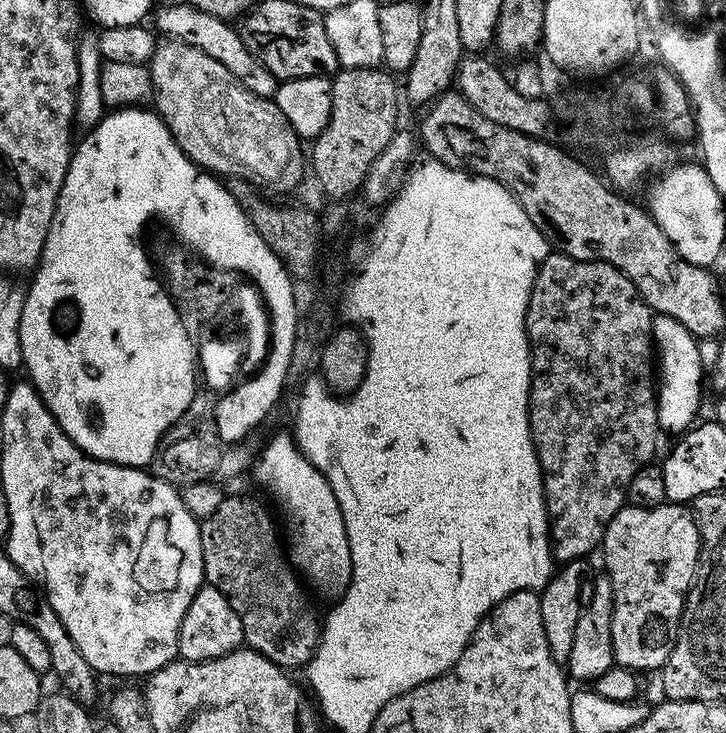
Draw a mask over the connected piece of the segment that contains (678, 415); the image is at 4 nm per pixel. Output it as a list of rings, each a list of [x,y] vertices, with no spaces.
[[[657,314],[653,318],[653,339],[658,355],[658,422],[665,433],[683,434],[693,427],[697,419],[700,383],[706,380],[706,369],[699,357],[698,340],[682,322]]]

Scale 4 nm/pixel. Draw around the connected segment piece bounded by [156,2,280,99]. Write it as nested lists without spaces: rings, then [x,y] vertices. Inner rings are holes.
[[[180,2],[180,4],[162,7],[156,16],[156,24],[162,31],[166,32],[165,35],[183,40],[183,42],[199,48],[208,56],[212,56],[224,64],[254,94],[264,98],[273,99],[275,97],[280,85],[279,80],[270,74],[264,64],[249,51],[244,44],[243,35],[237,29],[235,31],[229,21],[206,14],[204,11],[189,6],[187,2]]]

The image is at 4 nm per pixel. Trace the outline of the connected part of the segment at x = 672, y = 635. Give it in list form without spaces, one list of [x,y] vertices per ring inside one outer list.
[[[665,502],[657,508],[634,508],[625,506],[610,518],[610,526],[606,526],[602,553],[604,552],[604,568],[608,571],[606,580],[612,584],[612,601],[614,610],[612,611],[612,641],[614,642],[613,661],[621,668],[631,668],[637,674],[652,672],[663,669],[664,664],[672,653],[672,644],[676,641],[676,631],[680,629],[680,619],[684,609],[684,598],[688,591],[692,589],[692,582],[696,578],[696,563],[700,557],[700,526],[696,522],[695,515],[685,505]]]

